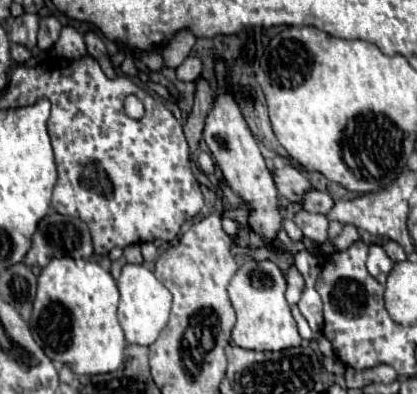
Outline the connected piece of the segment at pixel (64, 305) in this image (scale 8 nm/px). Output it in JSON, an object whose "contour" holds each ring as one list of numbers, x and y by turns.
{"contour":[[108,255,88,259,53,258,39,274,37,298,29,320,33,338,55,364,69,366,75,374,95,376,117,370,125,362,125,334,117,320,119,290,110,273]]}

